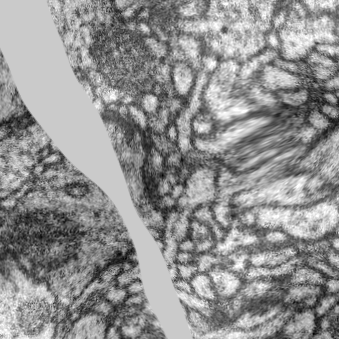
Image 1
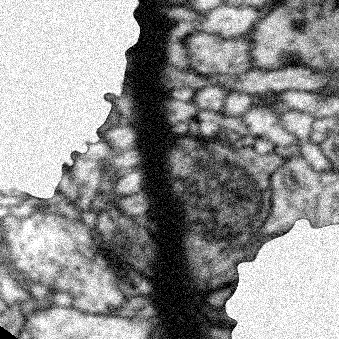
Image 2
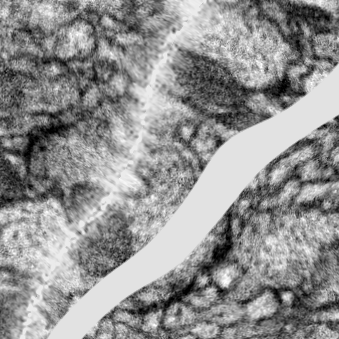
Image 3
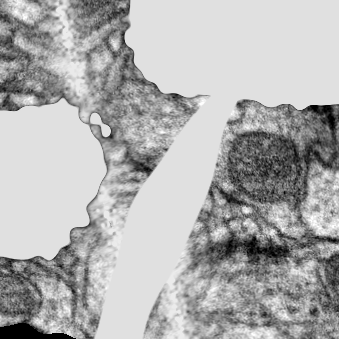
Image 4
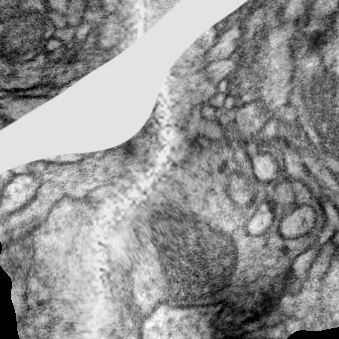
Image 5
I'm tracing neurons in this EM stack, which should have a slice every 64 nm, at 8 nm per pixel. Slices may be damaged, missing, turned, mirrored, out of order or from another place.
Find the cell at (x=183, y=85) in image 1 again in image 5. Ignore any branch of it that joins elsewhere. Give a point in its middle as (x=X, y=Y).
(x=249, y=117)

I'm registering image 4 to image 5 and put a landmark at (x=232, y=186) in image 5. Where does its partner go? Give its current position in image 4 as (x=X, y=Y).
(x=154, y=110)

